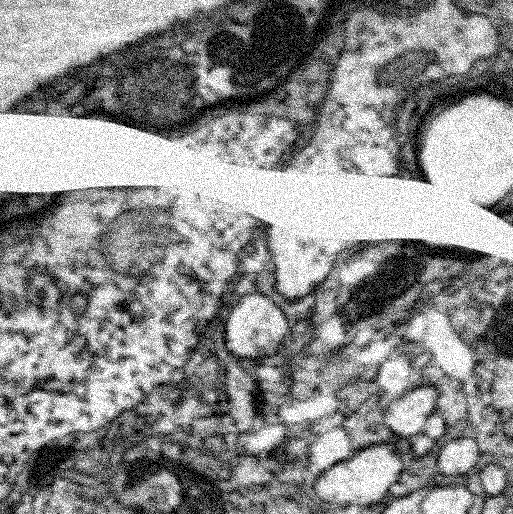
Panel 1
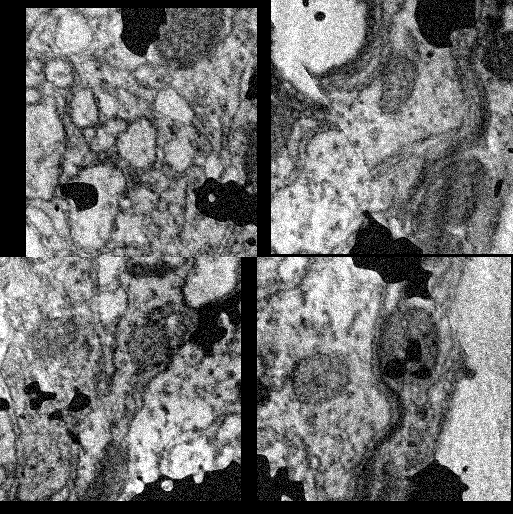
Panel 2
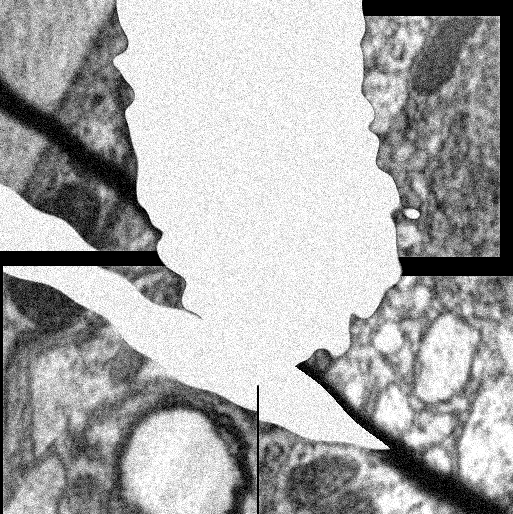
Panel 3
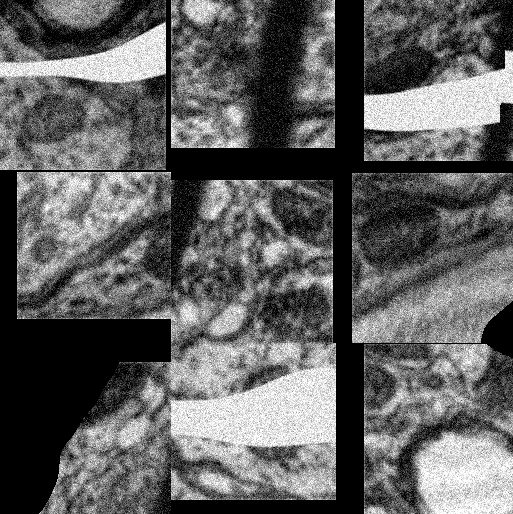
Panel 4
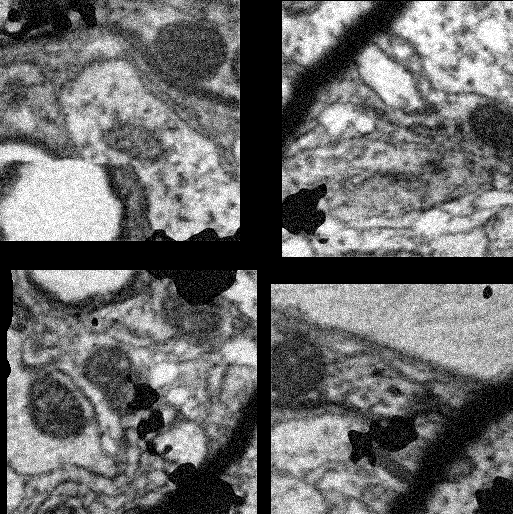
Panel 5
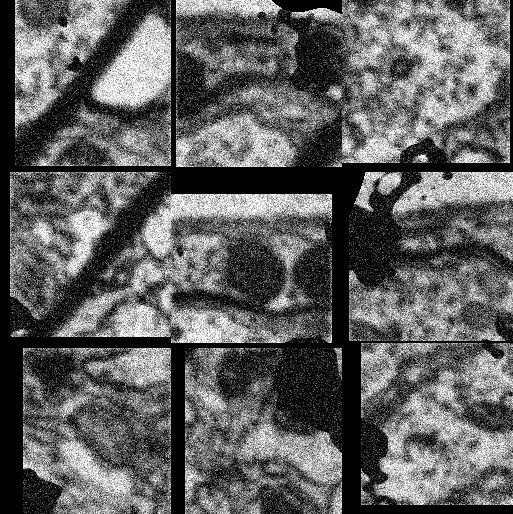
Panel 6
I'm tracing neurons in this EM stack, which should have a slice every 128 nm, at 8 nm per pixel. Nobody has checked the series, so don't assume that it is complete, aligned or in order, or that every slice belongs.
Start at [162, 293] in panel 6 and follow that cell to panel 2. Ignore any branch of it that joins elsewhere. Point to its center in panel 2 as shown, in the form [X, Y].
[83, 114]

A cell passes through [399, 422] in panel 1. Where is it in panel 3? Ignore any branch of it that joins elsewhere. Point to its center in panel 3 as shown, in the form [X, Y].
[392, 415]

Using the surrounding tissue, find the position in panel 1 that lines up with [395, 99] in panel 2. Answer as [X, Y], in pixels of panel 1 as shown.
[375, 82]

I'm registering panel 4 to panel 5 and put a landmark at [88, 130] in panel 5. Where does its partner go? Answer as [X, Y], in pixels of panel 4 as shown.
[75, 108]

